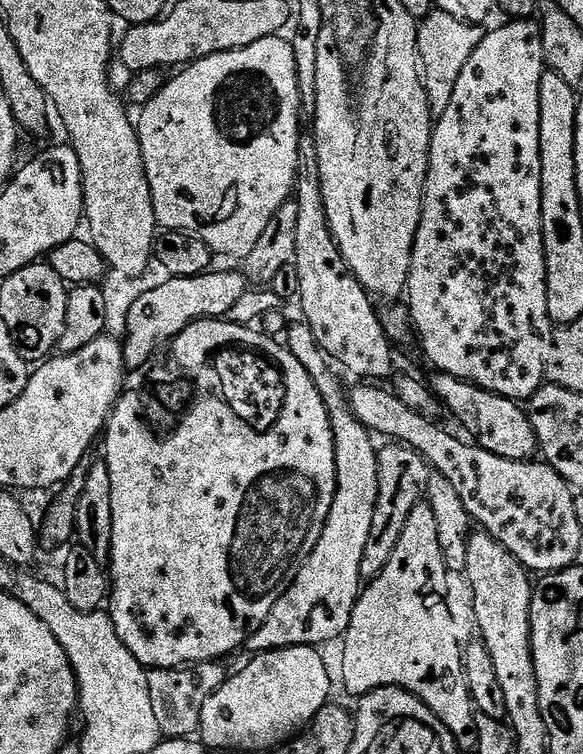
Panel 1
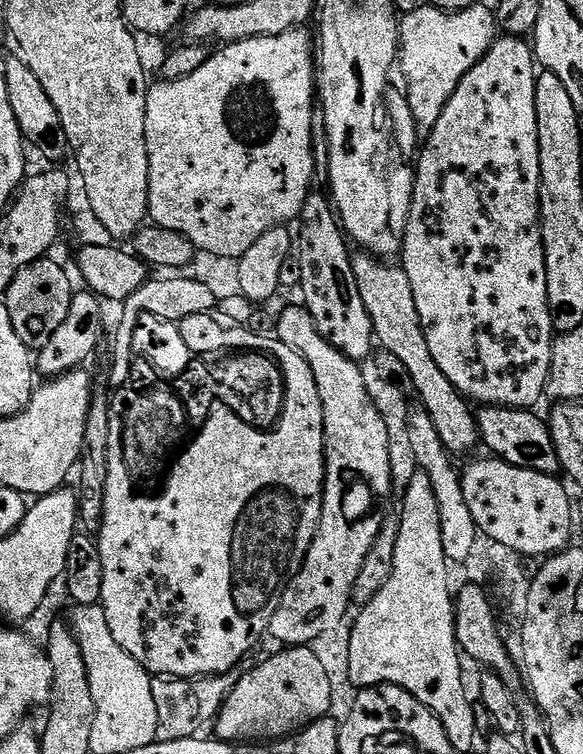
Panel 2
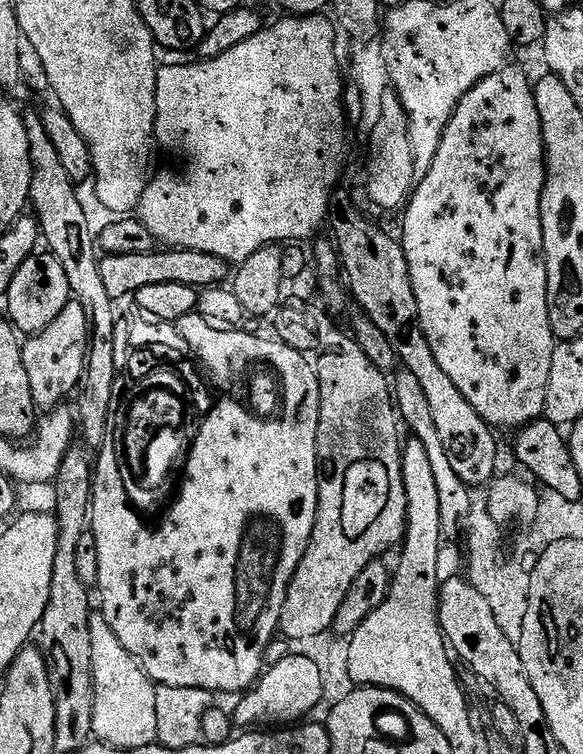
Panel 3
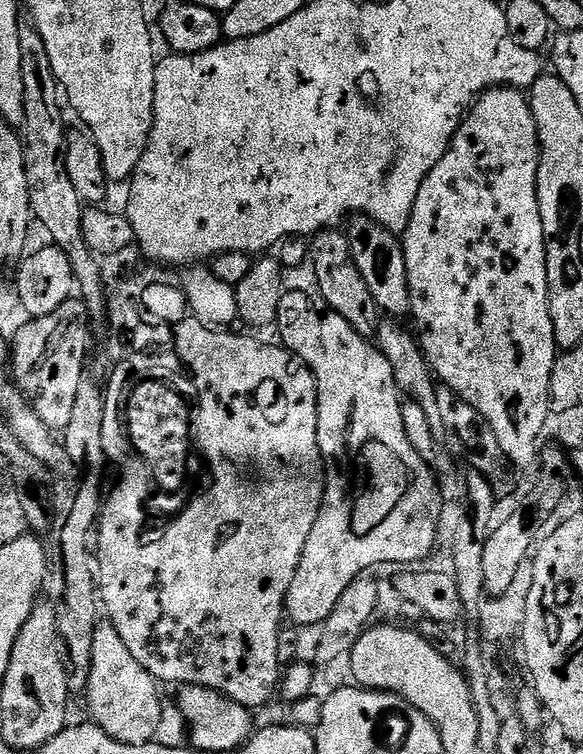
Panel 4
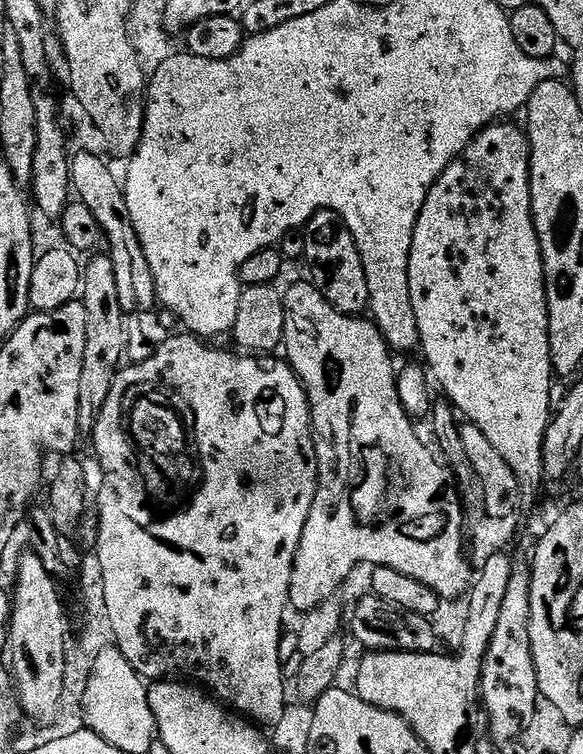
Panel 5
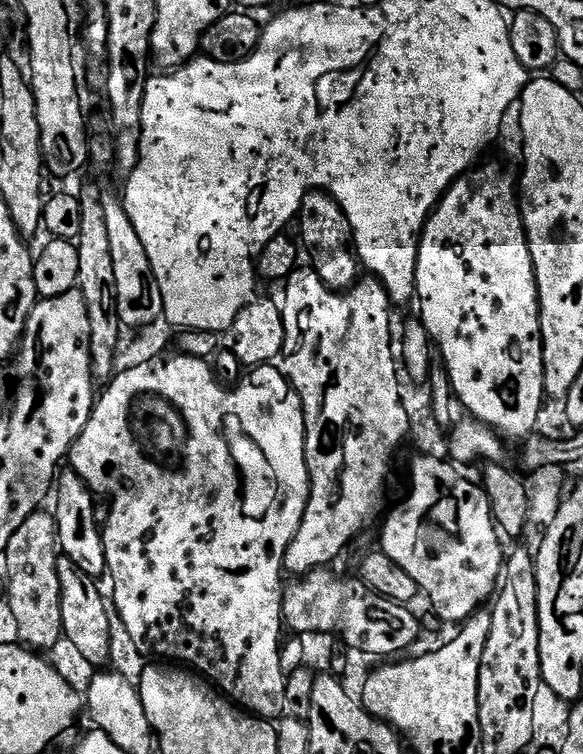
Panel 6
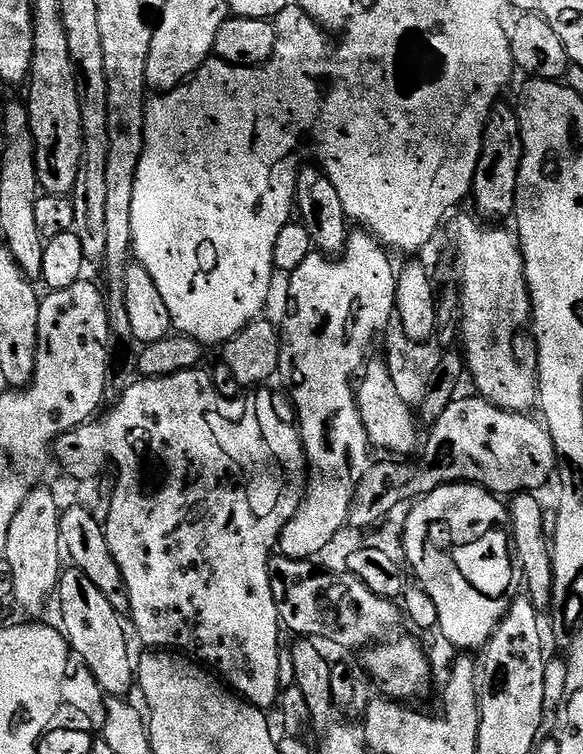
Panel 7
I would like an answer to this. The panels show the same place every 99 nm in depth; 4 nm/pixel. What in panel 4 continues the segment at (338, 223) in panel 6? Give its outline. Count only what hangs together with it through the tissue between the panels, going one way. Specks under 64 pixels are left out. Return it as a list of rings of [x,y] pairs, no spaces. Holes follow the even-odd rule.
[[[325,230],[315,233],[310,240],[310,267],[316,275],[316,288],[321,300],[325,300],[328,305],[350,326],[359,336],[365,338],[375,337],[377,330],[382,323],[382,313],[375,304],[375,300],[370,289],[363,281],[362,274],[359,273],[358,266],[354,266],[354,258],[350,254],[350,242],[347,235],[340,230]]]

